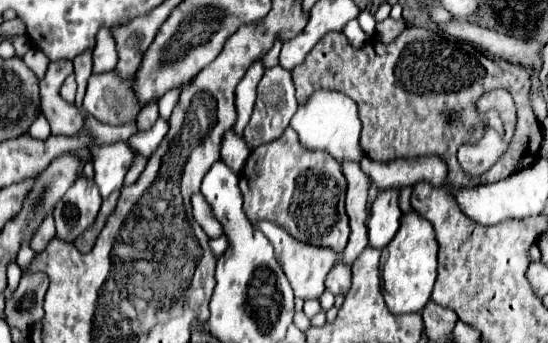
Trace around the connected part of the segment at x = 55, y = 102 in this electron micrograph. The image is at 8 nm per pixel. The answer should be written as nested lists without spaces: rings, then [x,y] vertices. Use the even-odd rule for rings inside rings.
[[[51,62],[41,80],[41,112],[51,124],[51,134],[77,136],[85,130],[85,114],[77,104],[59,98],[59,84],[73,72],[73,62]]]

